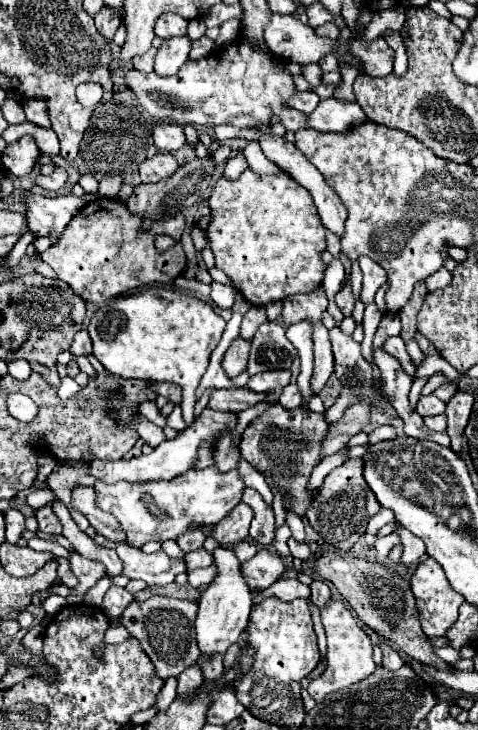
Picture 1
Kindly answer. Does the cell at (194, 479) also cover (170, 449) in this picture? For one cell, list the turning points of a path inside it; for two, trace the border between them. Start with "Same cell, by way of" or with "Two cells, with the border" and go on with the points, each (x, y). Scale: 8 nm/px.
Two cells, with the border (97, 479), (108, 483), (120, 481), (167, 481), (178, 478), (181, 474), (194, 469)

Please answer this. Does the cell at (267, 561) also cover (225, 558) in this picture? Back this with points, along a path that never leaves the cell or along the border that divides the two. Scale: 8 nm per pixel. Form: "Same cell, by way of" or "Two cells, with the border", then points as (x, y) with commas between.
Two cells, with the border (242, 563), (240, 573), (242, 573), (244, 581), (247, 583), (247, 586), (249, 586), (250, 589)

